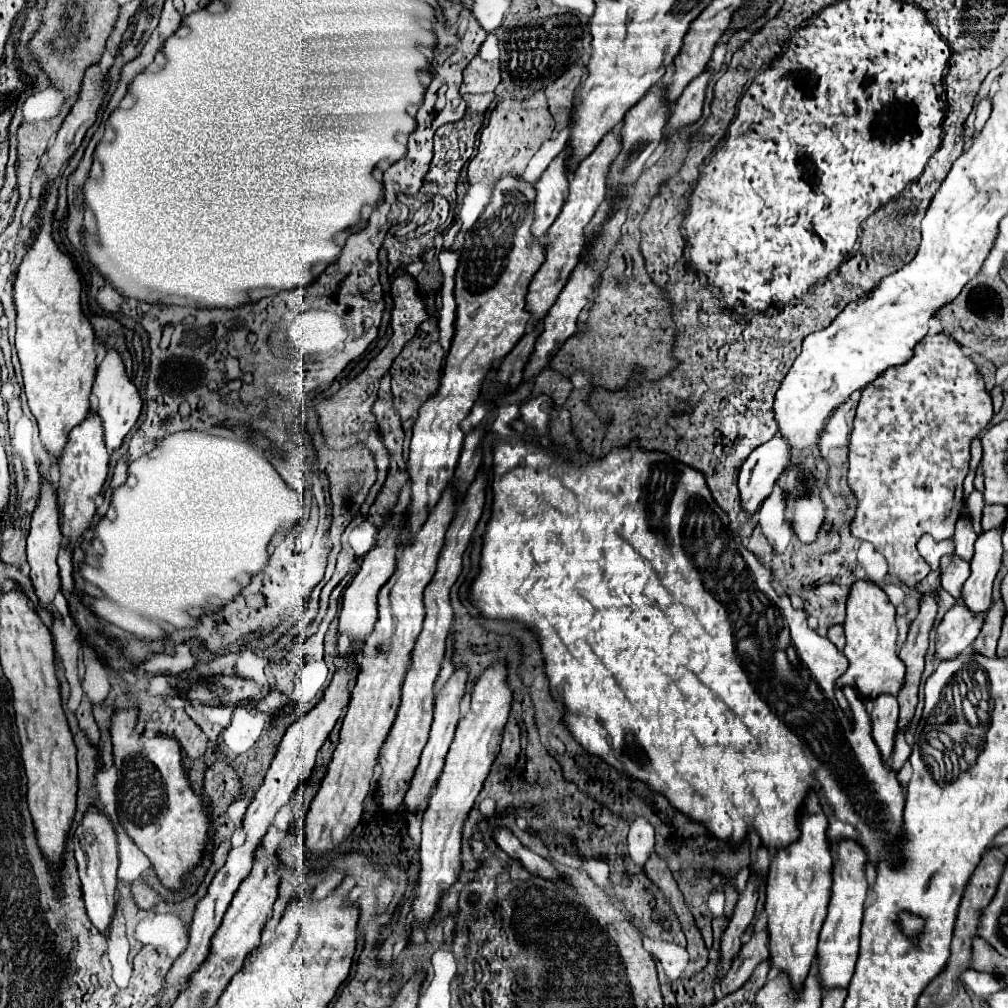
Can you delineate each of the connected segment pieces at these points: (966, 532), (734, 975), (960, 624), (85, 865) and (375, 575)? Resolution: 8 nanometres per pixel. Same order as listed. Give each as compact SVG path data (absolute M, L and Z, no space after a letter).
M962 507L960 511L960 519L956 523L956 533L954 533L954 541L956 541L956 555L960 559L966 559L970 561L972 555L974 555L974 539L976 539L976 533L972 531L970 523L968 523L968 509Z
M766 931L754 933L750 937L750 941L742 945L738 957L732 961L732 967L728 969L728 973L720 981L722 993L730 995L730 993L738 991L750 979L756 965L766 961L768 957L770 955L768 955L768 947L766 947Z
M962 599L956 601L936 629L936 655L940 659L952 659L954 655L966 651L978 637L984 615L986 613L970 611Z
M88 809L84 821L78 825L74 833L74 857L78 861L78 873L82 881L82 893L88 917L96 929L106 933L110 917L114 913L116 901L116 869L118 869L118 853L116 853L116 837L112 823L106 815L96 809Z
M400 523L396 525L396 531L388 537L386 533L380 533L378 535L378 541L376 541L376 547L370 549L362 561L362 567L360 571L356 573L356 577L352 579L352 583L346 587L344 591L344 597L342 597L342 609L340 609L340 623L338 623L338 635L348 635L348 649L356 651L358 647L364 645L364 639L372 633L374 629L374 623L378 619L378 605L376 605L376 595L380 591L380 587L390 579L390 575L394 573L394 557L396 557L396 551L394 551L394 539L398 539L398 527Z

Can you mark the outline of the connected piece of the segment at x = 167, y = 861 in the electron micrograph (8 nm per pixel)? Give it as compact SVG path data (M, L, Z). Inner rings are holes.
M120 711L112 723L114 743L114 765L118 767L118 815L128 829L134 843L154 865L160 881L170 889L180 889L180 879L188 873L202 857L208 815L202 799L192 793L188 777L180 763L180 747L174 739L156 735L144 739L134 735L136 711Z

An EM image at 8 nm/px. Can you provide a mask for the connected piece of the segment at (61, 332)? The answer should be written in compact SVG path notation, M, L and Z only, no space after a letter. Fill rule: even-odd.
M48 193L46 197L42 195L34 209L34 215L42 219L42 225L34 229L16 269L14 305L16 351L22 365L28 405L38 421L40 439L46 451L58 459L68 431L88 415L88 397L96 375L96 353L94 329L80 307L80 277L74 271L72 259L58 249L52 237L54 209L50 209L50 197L52 195Z

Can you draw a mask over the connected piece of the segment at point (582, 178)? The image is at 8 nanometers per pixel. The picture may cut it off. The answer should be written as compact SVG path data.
M618 125L614 131L610 131L610 135L606 135L606 139L602 139L602 143L598 143L598 147L586 159L582 159L582 163L574 171L574 175L570 179L568 199L566 199L558 219L554 221L554 225L550 227L550 231L546 235L546 261L536 271L536 275L532 277L530 287L528 287L528 301L526 303L530 307L530 313L536 317L534 323L538 323L548 313L548 309L554 305L554 299L558 297L558 293L566 285L570 271L578 263L580 251L584 249L584 243L586 243L582 231L590 223L598 205L606 197L606 179L608 179L610 167L612 167L614 159L618 159L620 151L622 151L622 139L620 139L620 125Z

